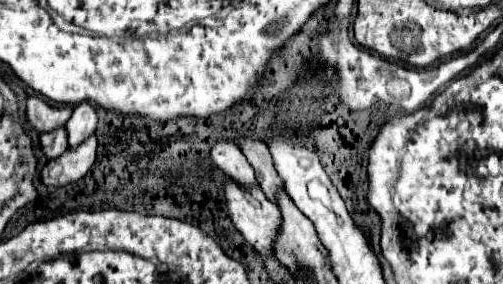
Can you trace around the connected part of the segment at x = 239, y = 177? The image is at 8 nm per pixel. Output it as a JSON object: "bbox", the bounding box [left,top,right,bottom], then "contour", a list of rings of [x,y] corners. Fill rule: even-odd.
{"bbox":[211,140,257,186],"contour":[[[229,140],[223,144],[215,144],[215,148],[211,148],[211,158],[213,158],[213,164],[219,166],[239,186],[255,186],[257,184],[253,166],[247,162],[243,152]]]}

